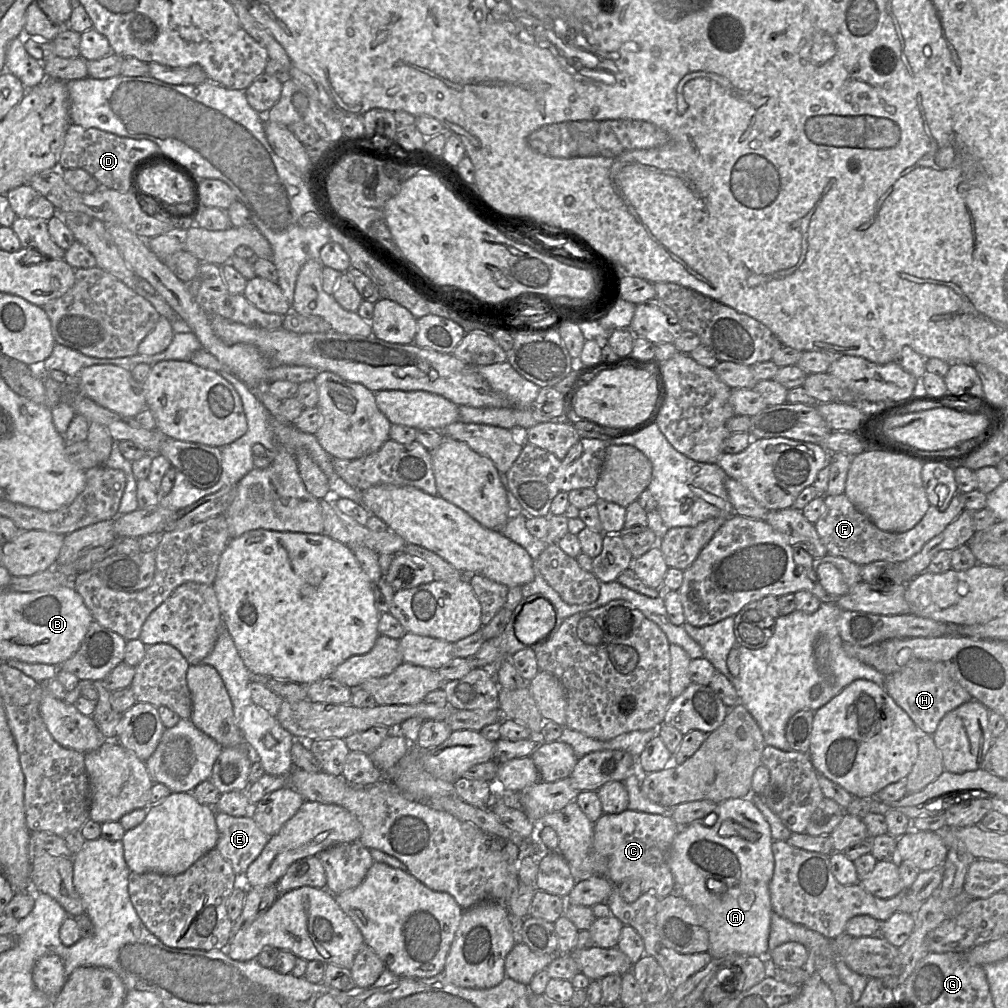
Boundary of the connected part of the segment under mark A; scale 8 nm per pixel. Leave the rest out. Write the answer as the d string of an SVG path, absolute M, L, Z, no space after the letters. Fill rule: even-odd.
M749 798L728 799L717 804L715 813L711 813L706 818L694 821L688 826L680 827L673 840L672 847L668 855L668 865L672 872L675 882L675 892L686 899L696 911L702 926L706 929L709 936L708 953L712 958L723 958L727 955L743 955L755 957L767 957L768 939L770 933L771 916L773 913L770 899L769 884L774 871L774 857L772 853L773 839L771 829L761 812L750 801Z

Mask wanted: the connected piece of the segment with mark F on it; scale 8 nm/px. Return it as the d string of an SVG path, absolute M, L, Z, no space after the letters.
M843 493L824 495L823 511L815 522L816 532L827 554L843 557L859 566L874 561L903 562L918 553L922 547L939 535L965 509L961 493L956 493L944 511L930 505L922 519L910 530L890 533L880 530L861 513Z

